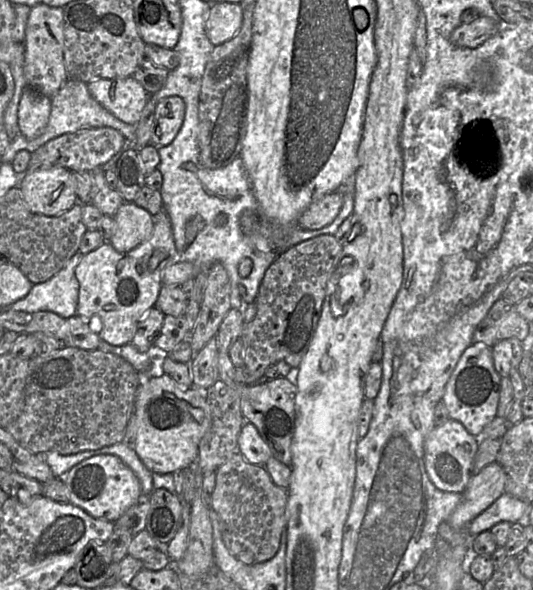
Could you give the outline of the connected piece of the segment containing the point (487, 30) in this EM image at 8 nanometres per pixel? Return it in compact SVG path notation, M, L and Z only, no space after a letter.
M480 16L468 24L460 24L451 34L451 42L461 48L477 48L500 30L500 24Z

